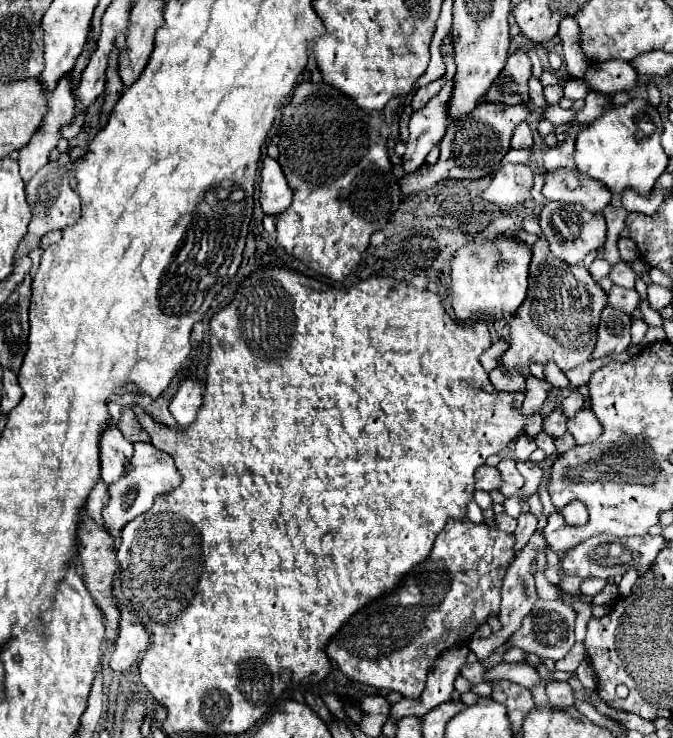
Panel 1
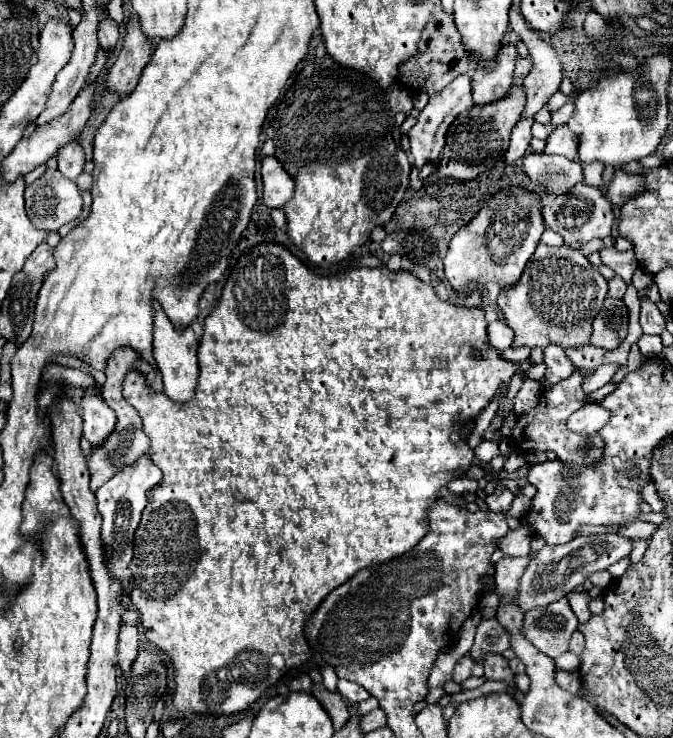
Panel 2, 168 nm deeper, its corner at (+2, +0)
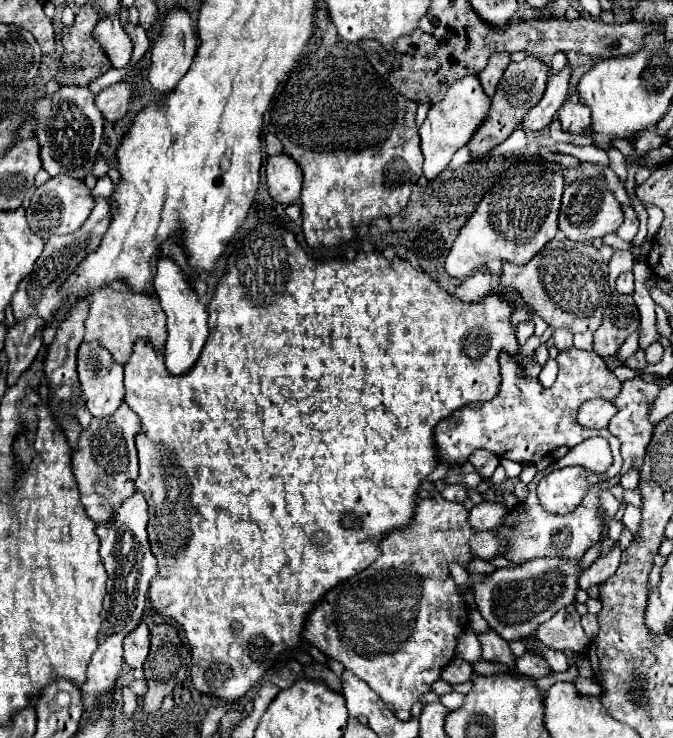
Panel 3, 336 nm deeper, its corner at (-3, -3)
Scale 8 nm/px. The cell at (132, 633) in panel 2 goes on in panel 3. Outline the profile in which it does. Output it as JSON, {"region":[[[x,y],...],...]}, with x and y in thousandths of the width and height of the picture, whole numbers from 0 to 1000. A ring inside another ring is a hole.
{"region":[[[210,843],[189,864],[186,864],[186,900],[195,905],[212,902],[221,886],[221,848]]]}

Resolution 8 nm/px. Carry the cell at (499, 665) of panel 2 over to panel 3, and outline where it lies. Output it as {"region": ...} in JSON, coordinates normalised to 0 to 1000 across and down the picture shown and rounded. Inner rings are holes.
{"region":[[[730,851],[730,856],[718,856],[718,862],[712,862],[712,870],[715,870],[721,894],[765,902],[765,889],[756,881],[756,870],[747,867],[733,851]]]}

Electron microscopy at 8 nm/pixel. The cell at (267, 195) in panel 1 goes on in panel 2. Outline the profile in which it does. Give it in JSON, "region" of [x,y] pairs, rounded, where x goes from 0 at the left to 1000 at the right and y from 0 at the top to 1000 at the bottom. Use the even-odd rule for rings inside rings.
{"region":[[[392,213],[389,215],[389,245],[392,245],[392,278],[398,283],[416,283],[422,275],[434,270],[437,245],[434,240],[419,229],[410,213]]]}

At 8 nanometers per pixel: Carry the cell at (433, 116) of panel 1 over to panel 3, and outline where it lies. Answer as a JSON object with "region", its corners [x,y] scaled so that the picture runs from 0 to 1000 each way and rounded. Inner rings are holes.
{"region":[[[691,103],[679,108],[661,127],[661,133],[640,144],[632,165],[623,173],[626,182],[626,203],[632,211],[629,236],[634,244],[646,244],[670,220],[673,209],[700,190],[700,182],[706,182],[706,173],[718,168],[724,160],[724,152],[730,146],[730,133],[718,125],[718,117],[712,114],[709,103]]]}

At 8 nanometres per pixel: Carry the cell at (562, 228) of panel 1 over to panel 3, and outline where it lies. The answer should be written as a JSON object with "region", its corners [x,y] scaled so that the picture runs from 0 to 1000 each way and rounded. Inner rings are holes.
{"region":[[[899,238],[884,241],[866,241],[845,249],[837,260],[837,276],[831,290],[831,312],[845,322],[857,328],[881,328],[884,322],[893,322],[905,314],[917,314],[917,309],[926,304],[926,282],[911,266],[911,260],[902,252]]]}

